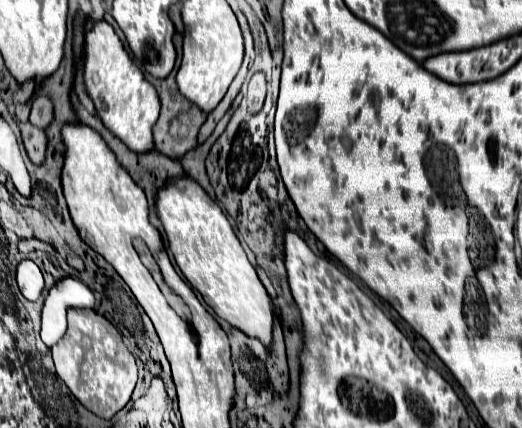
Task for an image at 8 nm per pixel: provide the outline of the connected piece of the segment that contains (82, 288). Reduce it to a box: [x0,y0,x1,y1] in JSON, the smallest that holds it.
[41,278,93,346]

